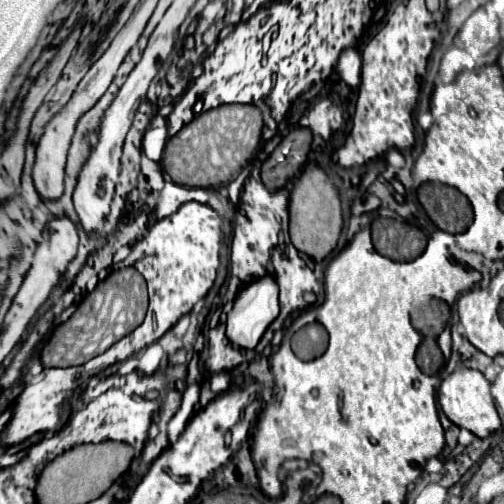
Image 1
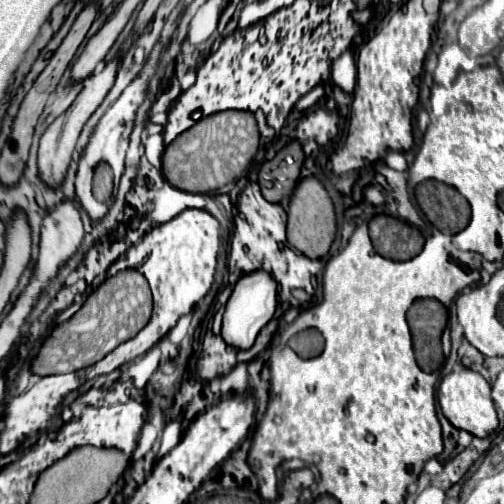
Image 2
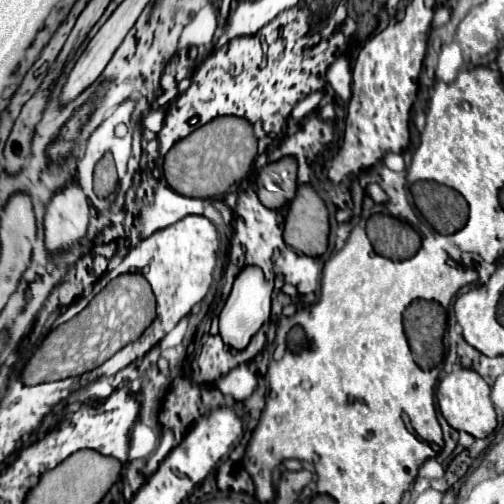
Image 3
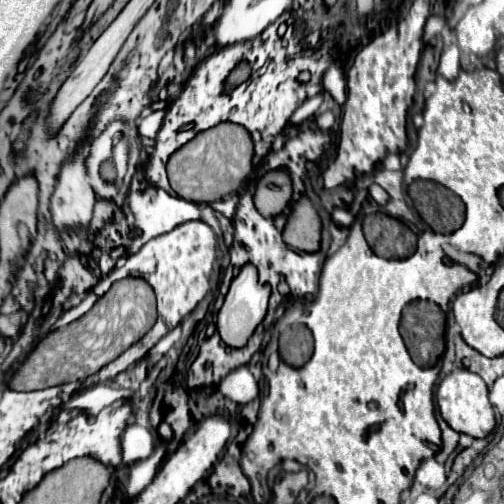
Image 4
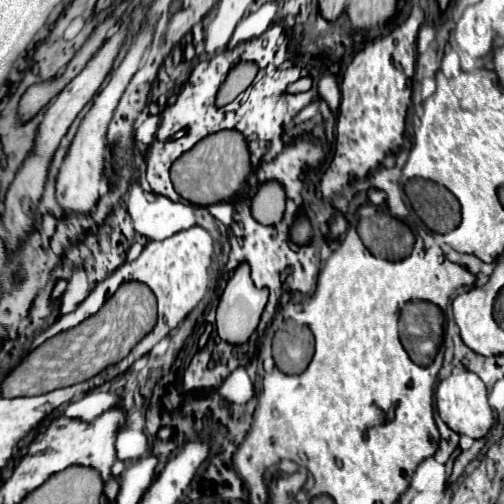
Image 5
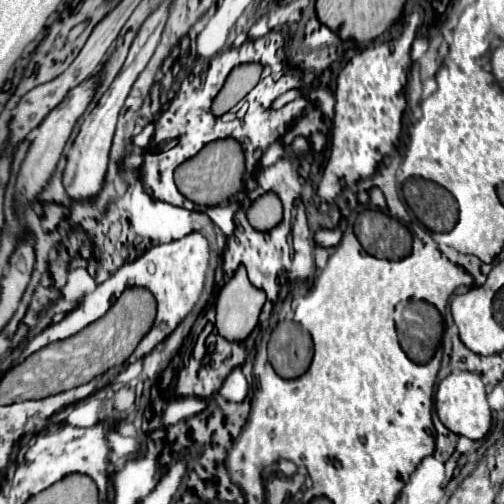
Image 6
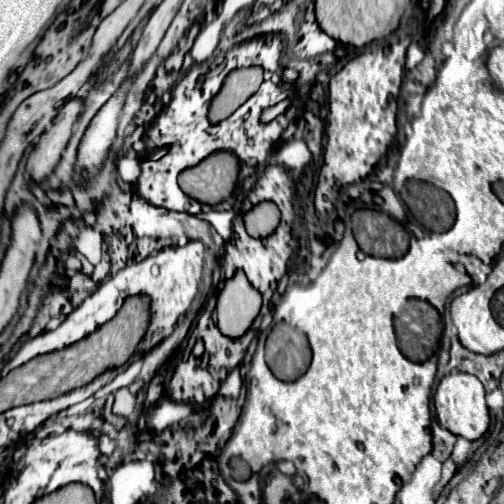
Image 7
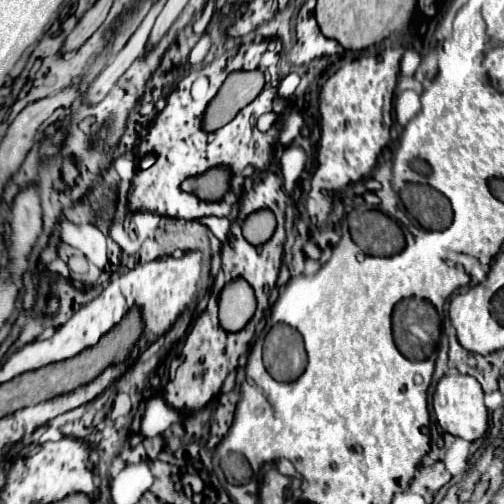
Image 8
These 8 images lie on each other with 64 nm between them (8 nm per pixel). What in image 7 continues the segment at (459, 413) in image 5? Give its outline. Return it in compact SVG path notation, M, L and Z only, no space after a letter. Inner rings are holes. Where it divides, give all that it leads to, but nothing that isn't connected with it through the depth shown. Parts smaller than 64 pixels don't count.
M452 372L452 374L444 376L434 394L434 410L436 410L436 418L442 428L446 428L452 434L462 436L466 440L478 440L490 426L488 406L484 402L484 386L472 374Z

